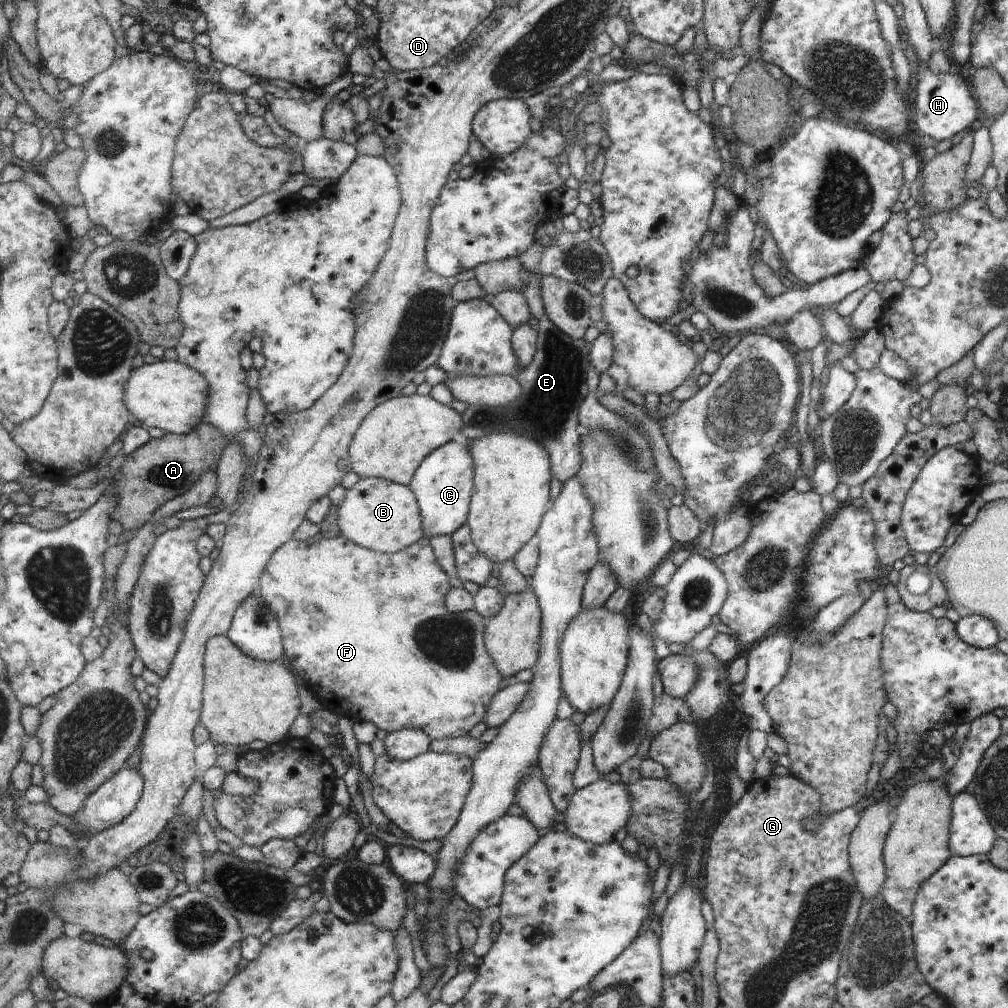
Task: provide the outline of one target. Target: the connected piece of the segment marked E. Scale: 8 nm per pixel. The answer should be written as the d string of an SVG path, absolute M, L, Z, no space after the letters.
M545 313L539 318L536 354L527 368L521 368L515 377L523 386L523 396L513 404L491 407L469 405L462 414L462 434L469 440L479 440L483 434L495 432L519 432L531 436L531 440L543 442L547 452L551 452L554 475L562 484L576 476L581 468L581 438L577 426L580 425L579 411L583 402L593 390L590 350L585 340L577 340L564 334Z

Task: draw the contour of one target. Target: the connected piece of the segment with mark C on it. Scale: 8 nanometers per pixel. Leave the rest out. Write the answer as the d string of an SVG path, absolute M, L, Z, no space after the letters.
M451 442L437 448L419 466L411 482L410 490L417 498L422 514L423 534L427 538L453 536L468 524L471 496L474 495L475 462L468 444Z

